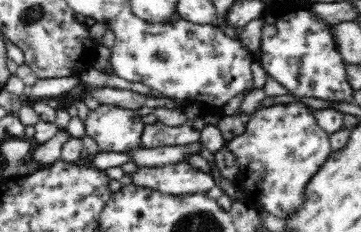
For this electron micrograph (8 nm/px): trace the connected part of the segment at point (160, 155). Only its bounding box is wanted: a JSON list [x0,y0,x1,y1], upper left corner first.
[123,141,202,167]

